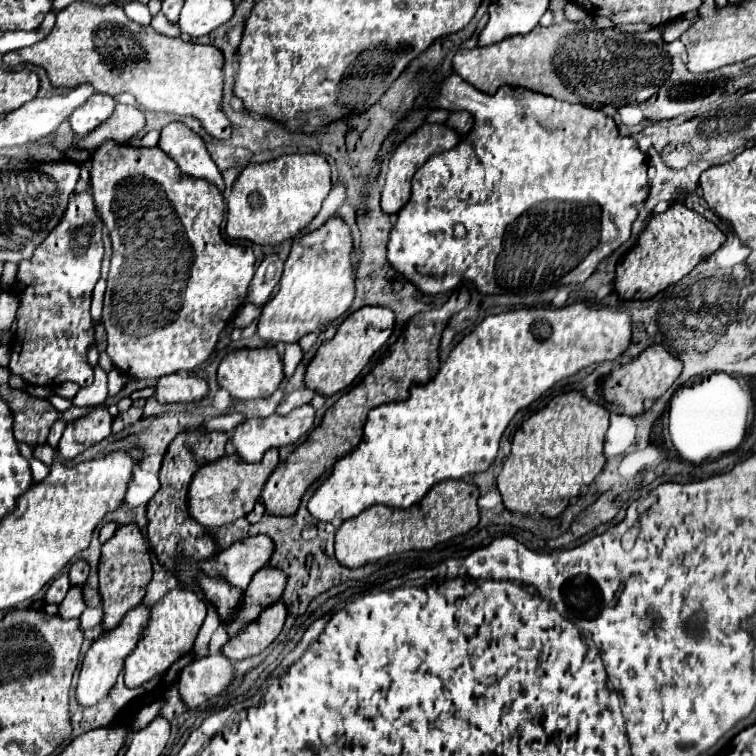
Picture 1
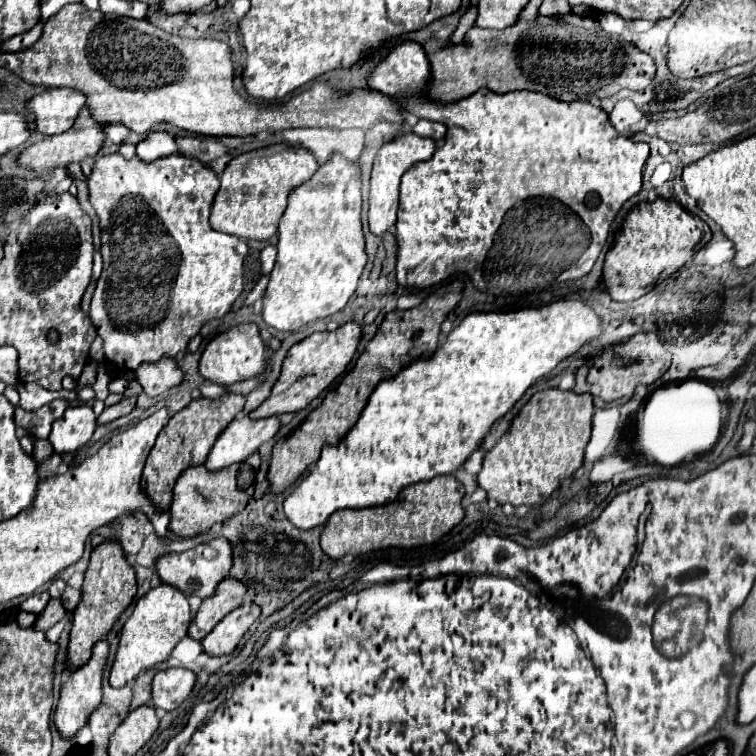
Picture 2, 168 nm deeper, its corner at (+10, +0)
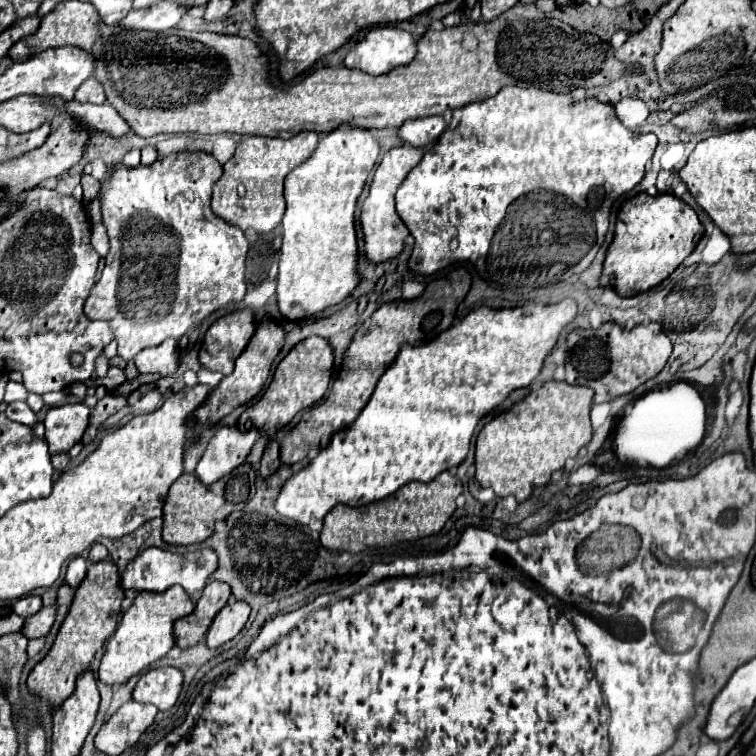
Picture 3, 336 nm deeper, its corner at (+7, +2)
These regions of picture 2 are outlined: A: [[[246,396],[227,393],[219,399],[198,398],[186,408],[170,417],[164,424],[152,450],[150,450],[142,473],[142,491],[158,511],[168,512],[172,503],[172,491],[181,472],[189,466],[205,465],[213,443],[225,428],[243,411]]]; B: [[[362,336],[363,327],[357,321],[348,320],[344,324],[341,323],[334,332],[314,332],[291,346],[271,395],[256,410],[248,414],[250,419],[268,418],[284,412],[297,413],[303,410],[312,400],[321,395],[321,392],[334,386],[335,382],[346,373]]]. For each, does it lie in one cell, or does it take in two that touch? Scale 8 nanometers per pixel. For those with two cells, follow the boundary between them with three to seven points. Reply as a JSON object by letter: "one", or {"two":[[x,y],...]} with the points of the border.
{"A":"one","B":"one"}

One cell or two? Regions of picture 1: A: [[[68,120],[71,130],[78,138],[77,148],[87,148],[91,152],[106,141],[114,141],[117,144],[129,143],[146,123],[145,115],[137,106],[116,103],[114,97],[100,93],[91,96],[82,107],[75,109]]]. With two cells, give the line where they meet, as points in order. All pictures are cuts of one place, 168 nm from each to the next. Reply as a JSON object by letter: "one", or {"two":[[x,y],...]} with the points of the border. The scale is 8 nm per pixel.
{"A":{"two":[[116,103],[108,118],[84,136],[78,138]]}}

